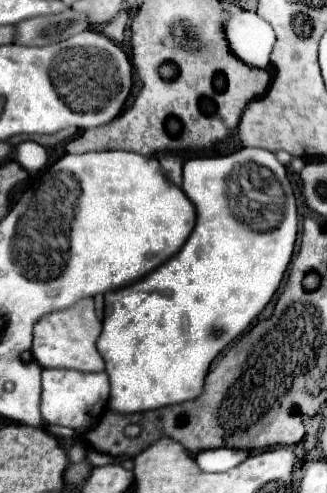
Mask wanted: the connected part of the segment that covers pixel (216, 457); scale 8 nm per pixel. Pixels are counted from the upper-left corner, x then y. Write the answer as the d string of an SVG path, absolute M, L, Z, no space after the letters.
M218 447L218 449L206 449L202 453L196 453L196 463L206 472L228 471L228 469L240 465L248 455L250 455L250 451Z

